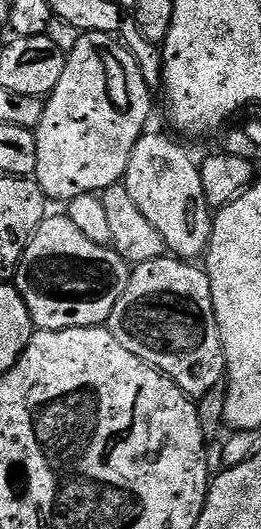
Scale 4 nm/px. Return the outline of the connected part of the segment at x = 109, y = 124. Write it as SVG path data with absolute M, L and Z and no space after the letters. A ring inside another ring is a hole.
M85 31L80 34L73 49L67 52L65 73L61 73L61 81L57 81L57 89L53 89L51 94L46 96L41 121L34 130L35 140L37 141L37 169L33 178L48 200L63 199L62 201L70 201L82 195L101 193L106 187L111 187L122 180L123 175L127 172L129 157L133 153L137 141L148 130L147 118L151 115L151 95L153 95L152 88L147 86L145 77L141 77L141 69L137 65L137 61L127 52L126 47L119 42L116 36L106 35L100 31Z

